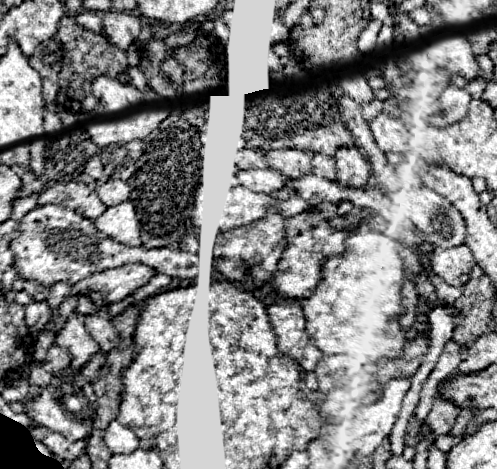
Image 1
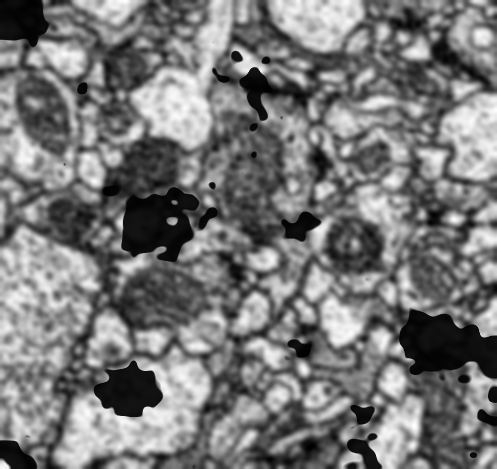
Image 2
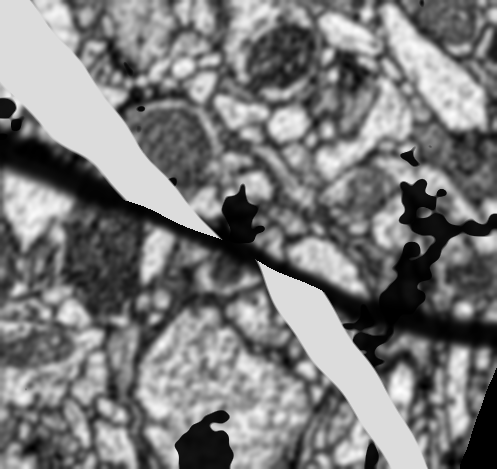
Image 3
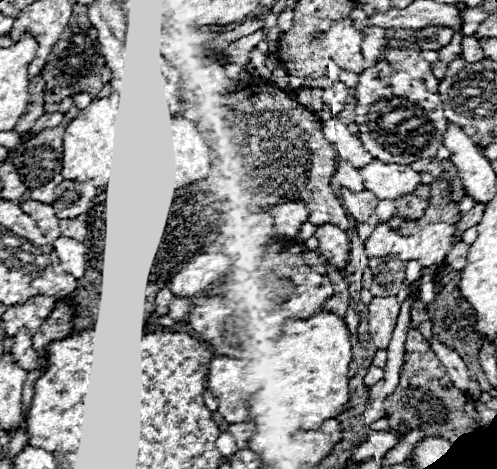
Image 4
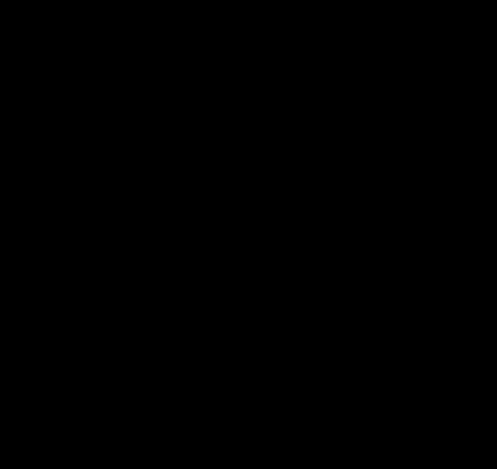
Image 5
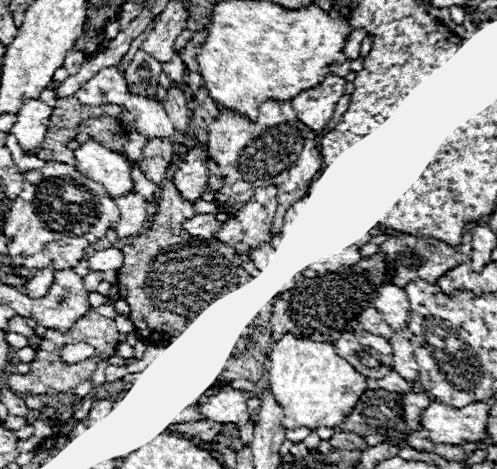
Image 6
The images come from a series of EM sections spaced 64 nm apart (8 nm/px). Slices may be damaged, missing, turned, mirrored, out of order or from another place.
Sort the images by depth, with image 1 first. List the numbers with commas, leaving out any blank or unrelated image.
1, 3, 4, 6, 2

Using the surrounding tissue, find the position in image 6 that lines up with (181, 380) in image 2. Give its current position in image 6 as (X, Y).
(238, 70)

